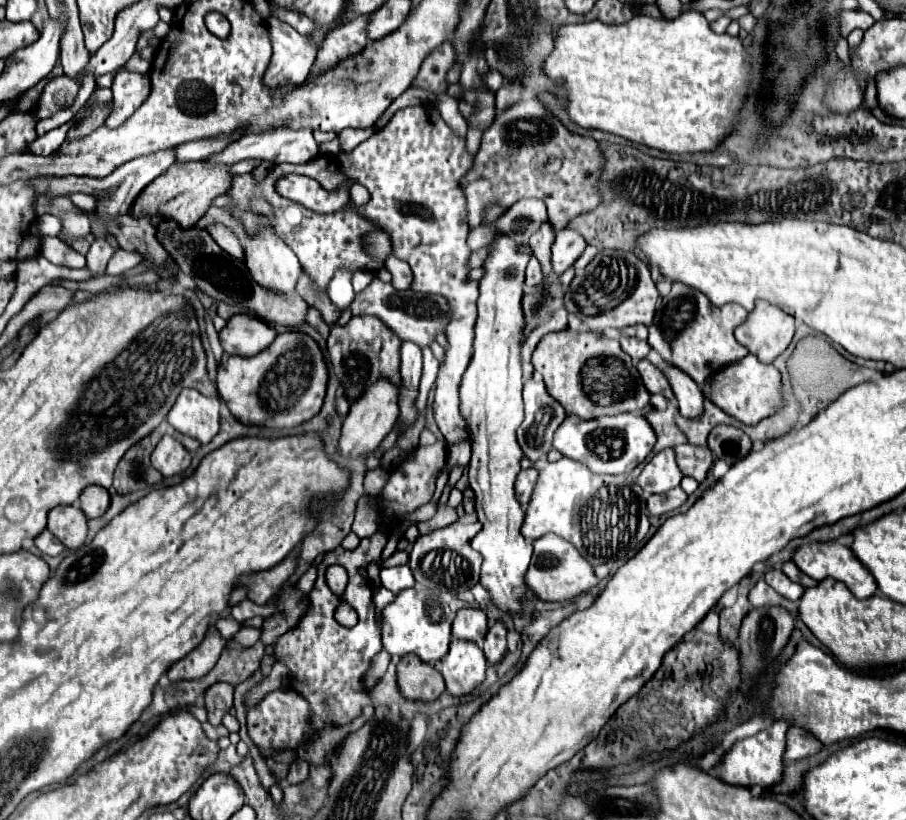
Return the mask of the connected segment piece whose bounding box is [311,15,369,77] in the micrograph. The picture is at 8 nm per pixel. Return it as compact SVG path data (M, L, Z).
M361 15L359 19L351 21L349 25L343 25L339 29L333 29L325 35L317 61L313 63L311 75L319 75L331 65L335 65L339 59L349 57L359 53L367 45L367 35L365 35L365 25L367 25L369 15Z

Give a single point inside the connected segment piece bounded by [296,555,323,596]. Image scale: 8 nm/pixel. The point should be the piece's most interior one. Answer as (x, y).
(305, 584)

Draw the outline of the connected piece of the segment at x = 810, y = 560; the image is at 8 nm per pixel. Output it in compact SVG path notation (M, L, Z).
M813 541L813 543L803 543L795 549L793 553L793 563L809 577L813 577L815 581L821 581L825 577L833 577L841 583L845 583L851 593L857 597L857 599L867 599L871 597L875 591L877 591L877 585L873 581L873 575L857 561L857 557L853 557L853 553L849 551L849 547L833 541L833 543L819 543L819 541Z

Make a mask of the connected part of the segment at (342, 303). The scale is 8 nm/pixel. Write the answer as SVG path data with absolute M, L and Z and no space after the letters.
M337 271L333 281L329 283L329 299L337 309L345 309L355 299L355 291L351 287L351 273Z

